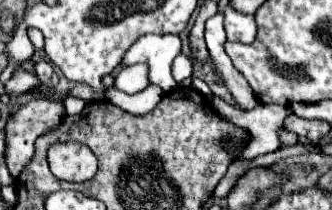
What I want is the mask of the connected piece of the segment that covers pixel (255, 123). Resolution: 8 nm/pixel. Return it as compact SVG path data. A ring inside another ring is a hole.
M214 97L212 101L216 113L224 119L238 119L238 125L252 133L250 143L244 147L238 161L250 161L258 155L272 153L280 147L278 141L278 127L282 127L282 119L290 113L288 107L276 107L276 105L262 105L258 103L252 111L242 111L234 105L228 105L220 97Z

